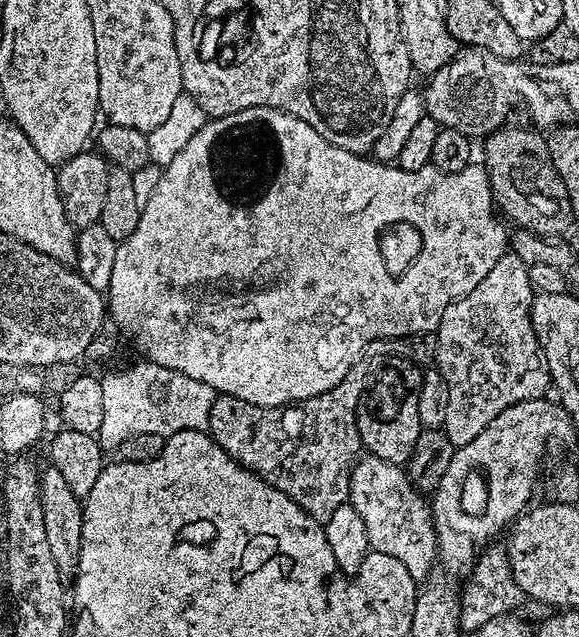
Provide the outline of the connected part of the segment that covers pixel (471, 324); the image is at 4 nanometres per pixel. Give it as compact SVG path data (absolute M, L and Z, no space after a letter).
M515 251L504 253L502 259L498 259L494 267L490 267L490 275L486 275L486 279L482 279L482 283L478 283L474 291L446 307L440 325L434 331L437 339L434 365L448 388L446 419L442 428L456 448L465 446L470 440L482 435L490 419L494 419L494 415L502 415L506 407L514 407L514 403L535 397L544 397L547 389L550 389L548 364L532 326L534 277L530 272L530 265L528 269L528 263Z

